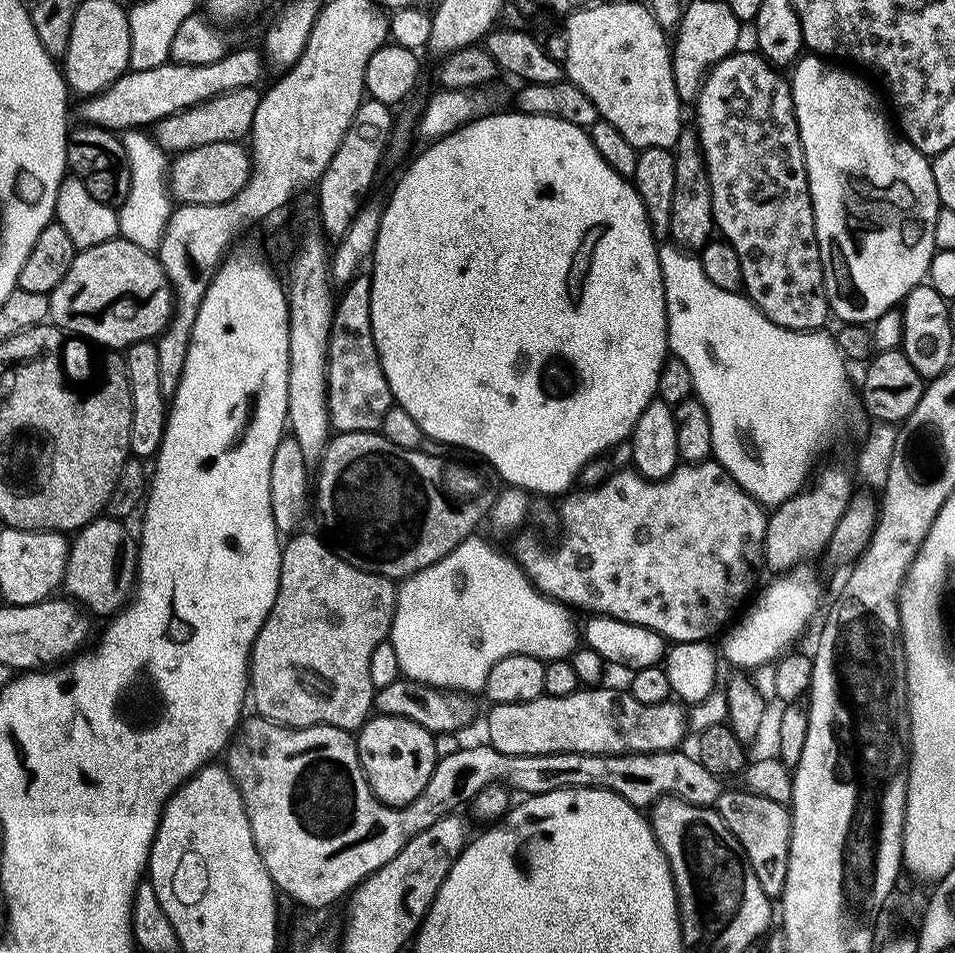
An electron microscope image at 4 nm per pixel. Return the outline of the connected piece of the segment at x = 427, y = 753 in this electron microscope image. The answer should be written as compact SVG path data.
M376 714L360 727L355 737L358 758L379 800L384 804L403 806L424 792L426 782L430 782L430 774L438 759L436 744L432 740L435 740L433 733L397 716Z

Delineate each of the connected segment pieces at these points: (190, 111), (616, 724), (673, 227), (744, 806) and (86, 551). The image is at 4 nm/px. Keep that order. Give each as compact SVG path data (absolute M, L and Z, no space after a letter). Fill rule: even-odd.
M256 88L223 92L206 102L167 116L165 120L157 120L154 125L154 139L169 154L194 150L194 146L210 146L210 142L243 141L252 131L254 112L258 110L260 98L261 93Z
M584 686L574 694L562 698L539 696L530 702L492 704L488 712L487 743L502 754L626 754L627 752L671 752L679 749L684 735L690 732L690 716L683 703L675 699L658 702L658 706L646 706L638 698L615 692L605 686Z
M681 127L674 149L674 194L670 203L669 232L671 243L689 254L700 253L714 236L710 178L695 127Z
M721 791L714 807L719 812L722 822L726 822L726 826L734 834L734 838L742 842L742 850L746 850L746 858L754 874L758 874L762 890L766 890L769 898L779 898L786 886L786 866L790 858L792 818L789 809L756 793L739 791Z
M97 518L71 537L63 591L93 617L111 618L128 603L136 583L138 544L122 520Z

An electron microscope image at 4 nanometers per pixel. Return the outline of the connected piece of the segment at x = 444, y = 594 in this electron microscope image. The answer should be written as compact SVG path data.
M473 534L467 540L463 540L446 558L434 562L434 566L426 566L418 574L409 576L396 590L396 613L392 619L392 630L390 642L394 646L394 654L398 654L398 666L401 673L409 680L417 680L420 684L429 684L435 688L446 688L449 692L462 692L465 694L483 693L486 678L490 678L490 670L494 670L497 662L502 662L502 658L510 658L510 654L526 654L542 661L563 660L572 655L578 647L578 624L572 621L573 613L558 600L551 600L548 596L543 596L534 585L528 581L528 575L520 569L511 555L503 556L500 552L495 552L484 540L479 540L479 535Z

